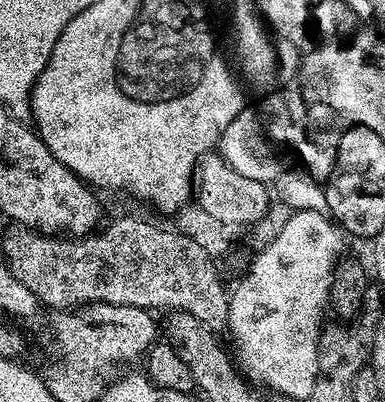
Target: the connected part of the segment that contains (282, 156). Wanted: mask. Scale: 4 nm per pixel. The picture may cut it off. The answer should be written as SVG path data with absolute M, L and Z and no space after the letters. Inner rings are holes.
M285 86L262 95L258 104L250 103L227 126L219 141L220 155L243 178L262 182L276 181L290 167L295 153L305 141L305 109L307 101L296 87Z

